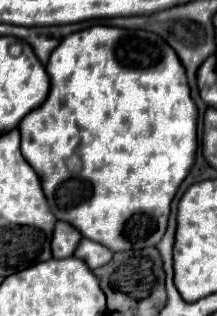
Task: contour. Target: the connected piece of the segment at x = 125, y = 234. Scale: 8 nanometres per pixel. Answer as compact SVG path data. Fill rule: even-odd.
M90 26L80 32L74 32L66 36L56 50L50 56L50 62L46 64L46 72L50 76L50 92L46 100L34 108L24 120L20 122L20 136L22 136L22 154L28 160L28 164L36 170L42 182L44 196L48 200L48 206L56 220L72 224L84 238L94 240L102 246L106 246L112 252L126 252L126 250L144 250L150 246L156 246L160 238L166 232L168 224L168 214L170 214L170 202L180 186L180 182L186 178L194 164L196 156L196 104L190 98L190 88L186 80L184 66L180 60L176 60L176 52L160 40L154 32L138 30L138 32L128 32L122 28L112 28L112 26Z

